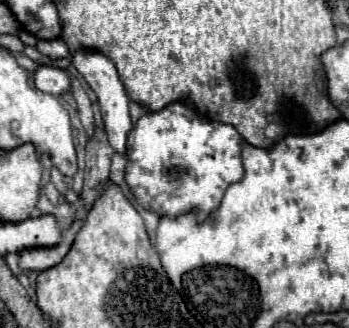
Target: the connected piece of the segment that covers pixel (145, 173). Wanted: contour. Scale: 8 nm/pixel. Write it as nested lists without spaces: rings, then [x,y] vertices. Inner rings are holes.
[[[171,103],[161,111],[145,113],[131,129],[125,151],[127,159],[125,181],[137,203],[147,211],[169,219],[195,213],[197,221],[203,223],[213,211],[217,211],[227,187],[243,179],[245,167],[241,151],[243,151],[243,137],[237,133],[233,125],[225,125],[219,121],[205,123],[191,107],[185,107],[183,103]]]

